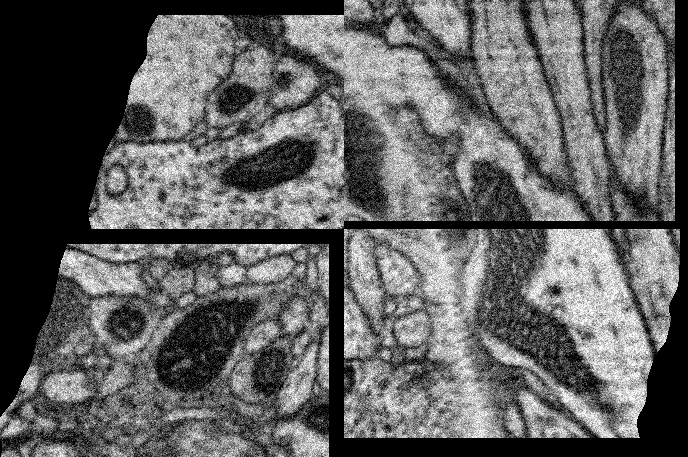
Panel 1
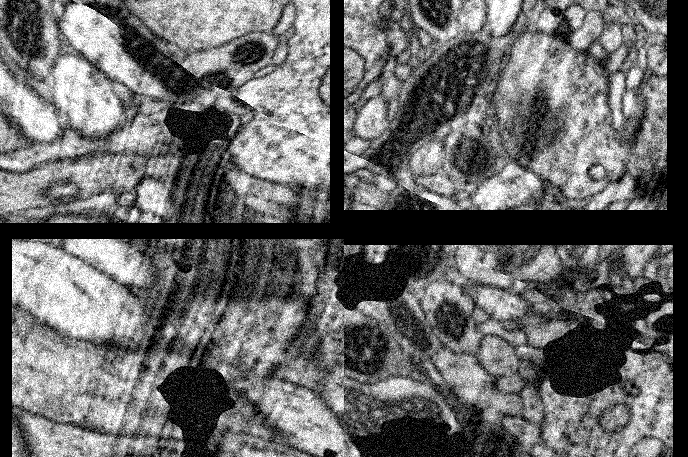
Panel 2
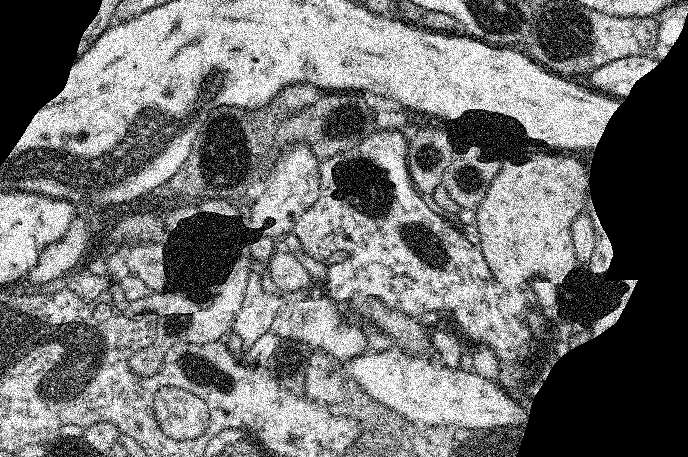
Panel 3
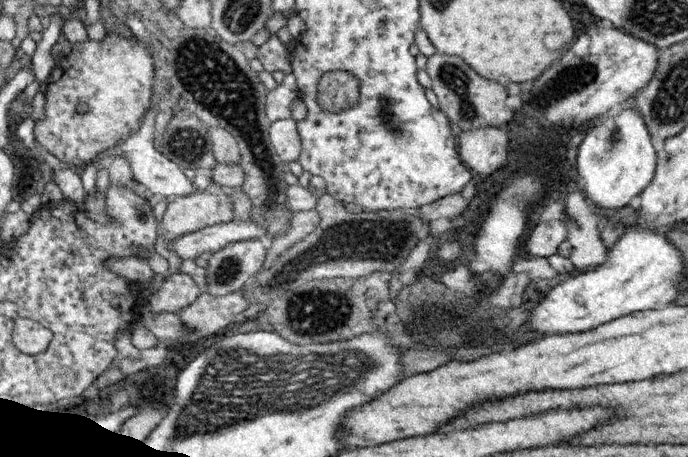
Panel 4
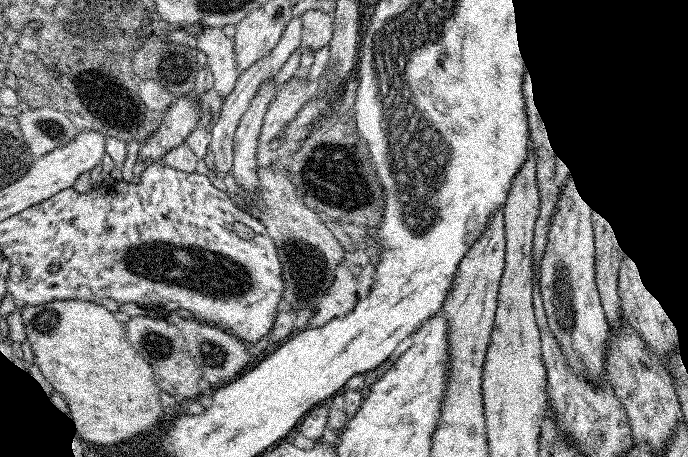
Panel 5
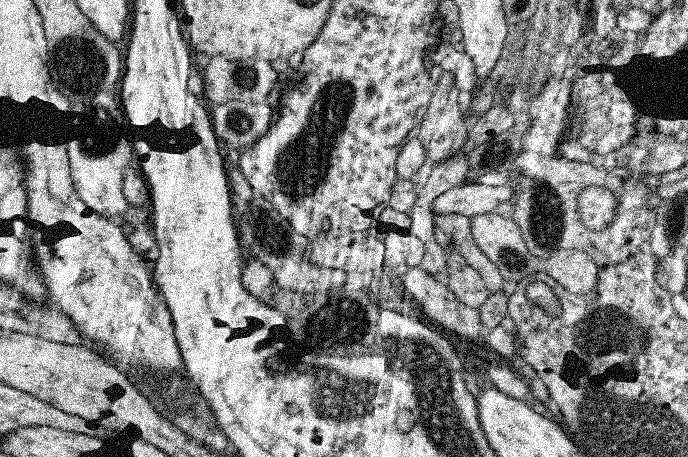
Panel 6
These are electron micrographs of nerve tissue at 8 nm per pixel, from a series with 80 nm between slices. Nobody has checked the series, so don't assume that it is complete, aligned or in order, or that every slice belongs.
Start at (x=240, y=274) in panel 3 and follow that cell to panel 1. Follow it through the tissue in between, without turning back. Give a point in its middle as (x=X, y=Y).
(x=297, y=389)

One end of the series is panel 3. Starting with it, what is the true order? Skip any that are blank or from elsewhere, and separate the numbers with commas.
3, 6, 5, 1, 4, 2

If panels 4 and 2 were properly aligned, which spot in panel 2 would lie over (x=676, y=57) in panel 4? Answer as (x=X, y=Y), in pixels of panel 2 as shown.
(x=38, y=0)

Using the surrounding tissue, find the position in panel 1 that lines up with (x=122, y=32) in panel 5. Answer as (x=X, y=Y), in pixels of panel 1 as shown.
(x=227, y=415)

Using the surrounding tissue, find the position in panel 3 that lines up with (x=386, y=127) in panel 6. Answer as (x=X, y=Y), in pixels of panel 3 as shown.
(x=386, y=283)

